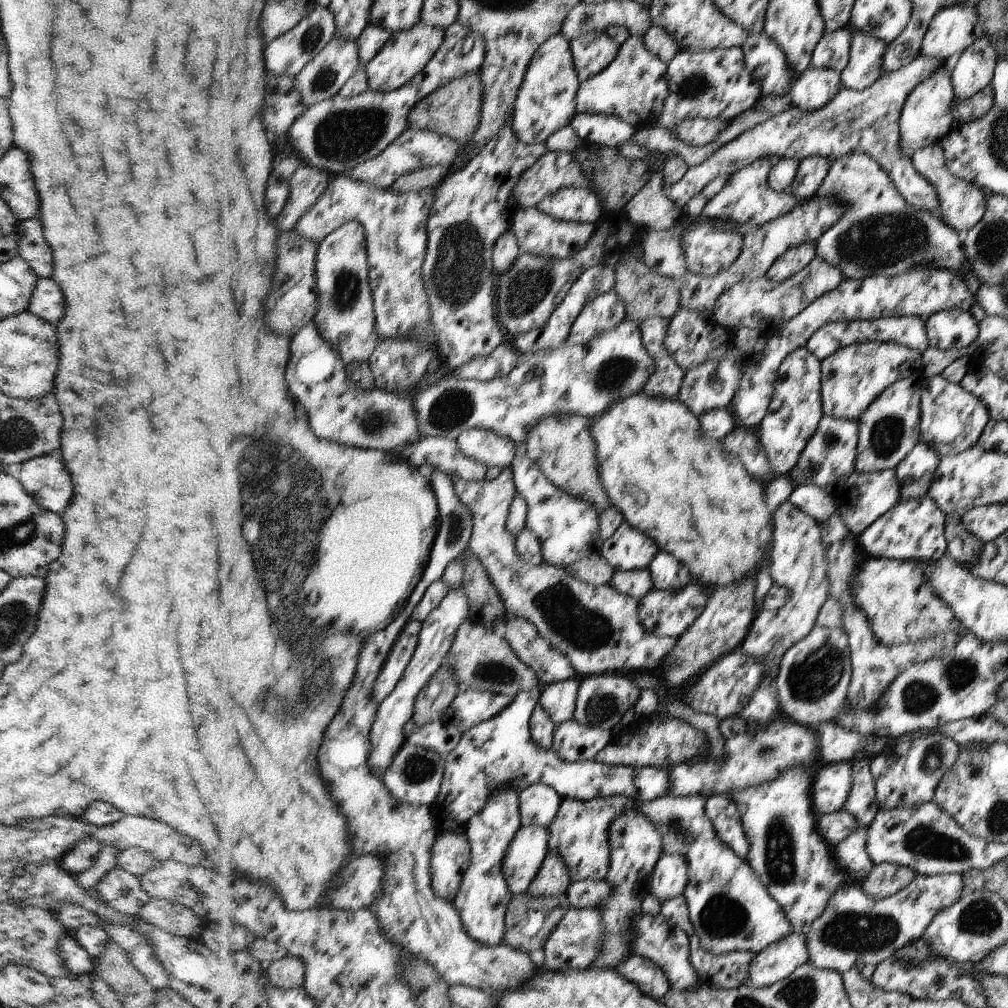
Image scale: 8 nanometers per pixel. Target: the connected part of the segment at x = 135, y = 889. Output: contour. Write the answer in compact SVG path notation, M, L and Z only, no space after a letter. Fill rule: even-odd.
M115 867L94 886L100 900L126 915L140 916L144 904L151 900L141 888L138 876L134 877L119 867Z

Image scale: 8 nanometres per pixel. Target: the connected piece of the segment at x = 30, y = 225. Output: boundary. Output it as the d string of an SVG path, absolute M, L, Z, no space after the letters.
M38 218L20 222L16 227L19 256L22 256L40 278L52 274L52 248L42 234L42 222Z

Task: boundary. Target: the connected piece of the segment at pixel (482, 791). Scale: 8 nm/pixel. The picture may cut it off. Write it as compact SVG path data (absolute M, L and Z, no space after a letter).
M540 686L528 691L518 692L503 711L496 714L492 719L476 724L476 727L470 728L464 733L459 748L446 756L447 776L443 783L443 792L440 794L439 800L430 807L435 817L435 824L440 831L465 829L468 820L484 807L486 801L491 798L491 793L502 783L518 787L521 792L529 785L541 783L554 788L562 801L565 799L586 801L597 797L623 795L631 796L638 804L644 804L670 795L671 780L669 775L671 774L671 768L650 766L630 768L625 765L612 767L611 765L601 764L594 759L592 761L568 763L561 760L551 749L548 751L538 749L538 746L535 746L531 740L530 721L536 706L539 704L541 695L542 687Z

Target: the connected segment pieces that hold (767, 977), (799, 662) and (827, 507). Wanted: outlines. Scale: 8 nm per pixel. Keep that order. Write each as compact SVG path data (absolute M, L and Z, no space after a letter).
M794 931L786 939L753 956L745 984L757 988L770 987L792 975L796 968L809 960L806 935L803 931Z
M816 625L804 639L788 648L779 661L773 680L782 716L815 730L824 721L835 721L847 701L853 674L850 638L844 630Z
M811 483L796 485L789 502L819 523L828 521L838 508L836 494Z

